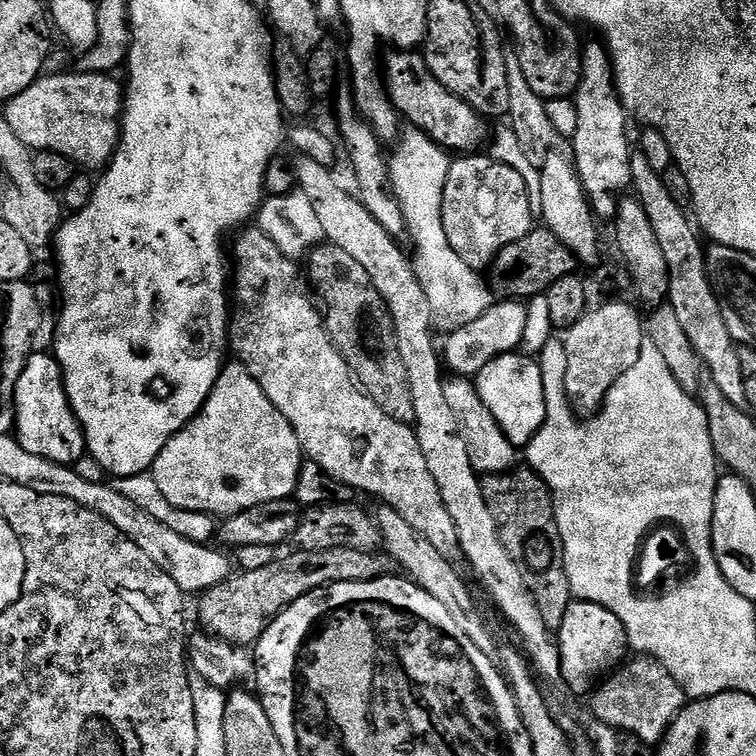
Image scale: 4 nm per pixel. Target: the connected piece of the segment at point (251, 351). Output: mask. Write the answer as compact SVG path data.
M248 226L236 240L236 272L234 268L234 307L230 312L230 348L236 351L235 359L262 386L266 398L290 422L298 438L303 455L313 460L322 470L329 472L338 482L355 488L357 493L373 496L387 507L394 509L438 554L456 562L461 559L458 530L454 530L454 518L438 494L438 482L426 467L422 446L418 446L415 431L409 425L382 414L382 410L361 390L352 369L344 361L324 327L321 309L311 304L304 293L302 272L296 269L297 261L282 254L278 246L259 226Z

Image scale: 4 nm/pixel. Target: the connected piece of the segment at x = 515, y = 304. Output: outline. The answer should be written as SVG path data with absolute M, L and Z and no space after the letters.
M501 299L493 303L492 308L482 314L482 318L451 333L445 339L448 341L442 344L442 360L447 371L465 378L474 378L494 358L516 352L524 340L524 331L528 328L528 312L524 306L519 300Z

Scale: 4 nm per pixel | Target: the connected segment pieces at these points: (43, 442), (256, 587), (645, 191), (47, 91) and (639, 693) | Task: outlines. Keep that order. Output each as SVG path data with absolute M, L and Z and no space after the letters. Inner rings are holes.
M33 351L22 370L22 378L18 378L14 435L20 441L22 450L30 450L30 454L38 454L38 458L50 458L50 462L75 466L86 455L84 431L80 429L64 393L60 364L55 355L47 351Z
M292 550L289 556L283 556L273 560L270 566L262 566L262 570L240 572L203 593L199 597L199 627L208 635L216 636L228 644L252 646L268 629L269 624L292 607L294 602L298 602L298 598L327 589L329 584L377 580L383 576L393 575L398 568L396 561L383 550Z
M639 150L632 152L632 188L634 189L634 195L636 199L640 201L640 205L646 210L646 218L650 218L650 226L654 226L654 234L656 235L656 237L658 237L659 244L662 245L662 255L666 257L666 266L670 270L670 290L668 291L667 303L674 310L674 314L678 314L678 322L682 322L682 330L686 330L686 338L690 338L690 342L694 346L696 353L698 353L698 355L700 356L700 363L706 369L707 375L711 380L713 380L713 382L716 383L718 390L722 390L722 394L726 394L726 398L730 398L730 402L734 402L734 406L744 408L746 405L746 386L744 385L744 381L746 379L746 371L744 372L743 366L740 365L741 349L738 347L736 341L733 340L732 335L730 334L730 330L726 330L726 322L722 318L722 308L720 307L718 298L714 294L714 290L710 286L710 278L706 274L706 258L704 257L704 253L706 251L705 241L702 239L697 225L690 219L689 213L686 211L686 208L686 213L684 213L683 206L680 205L678 201L676 201L675 194L672 193L670 189L668 189L668 184L666 181L664 181L664 179L665 177L661 175L661 173L654 171L653 168L650 167L650 162L647 161L645 156L641 152L639 152Z
M64 72L61 76L41 75L29 88L3 105L2 114L10 122L10 130L36 152L53 152L70 158L73 164L84 170L103 169L111 160L120 139L119 119L124 110L125 89L111 75L103 72Z
M642 655L632 659L621 664L591 693L592 712L596 715L593 717L621 733L637 736L644 744L656 746L676 721L676 715L686 706L686 697L680 683L665 670L664 665Z

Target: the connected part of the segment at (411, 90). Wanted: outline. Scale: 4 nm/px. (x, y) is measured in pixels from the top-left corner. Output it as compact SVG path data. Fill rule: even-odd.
M392 50L382 60L382 83L384 91L401 117L411 127L426 134L436 145L452 154L476 154L490 136L483 119L462 98L450 94L426 66L423 55L416 50Z

